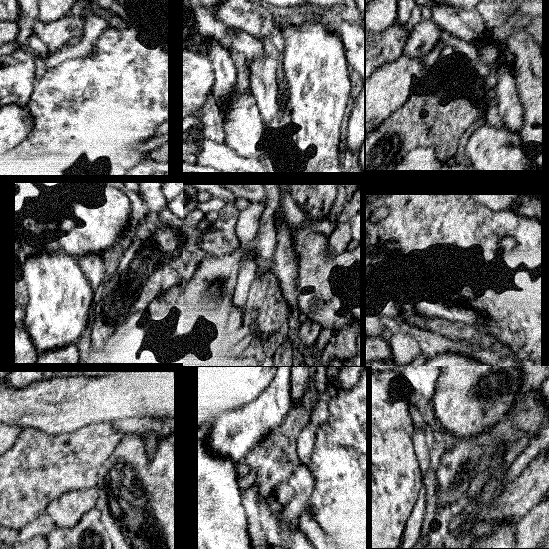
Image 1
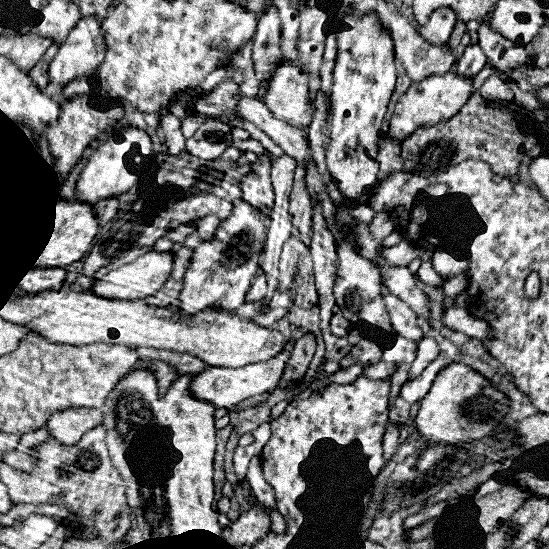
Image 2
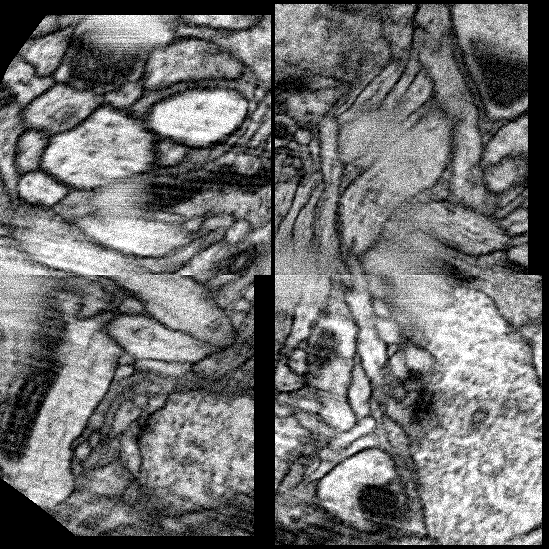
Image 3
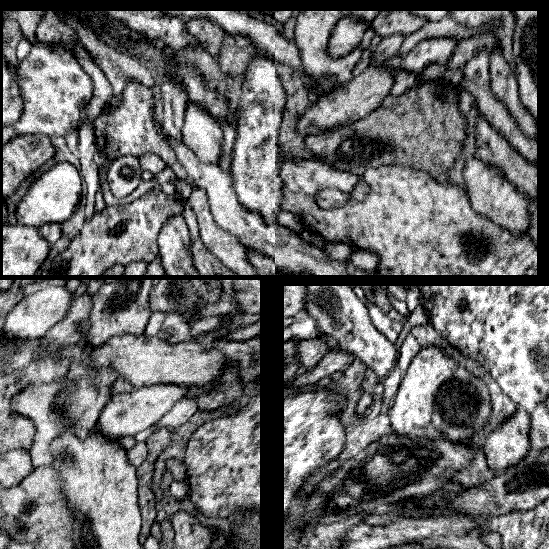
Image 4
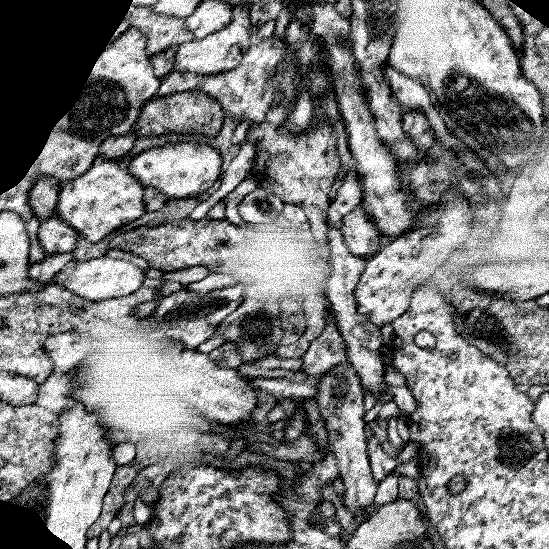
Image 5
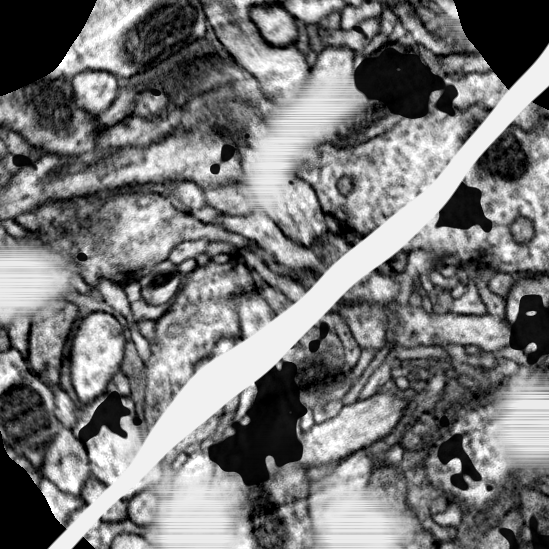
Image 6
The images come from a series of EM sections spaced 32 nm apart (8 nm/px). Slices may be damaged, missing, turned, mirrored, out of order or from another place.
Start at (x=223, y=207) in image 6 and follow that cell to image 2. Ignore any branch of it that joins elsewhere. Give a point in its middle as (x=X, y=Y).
(x=287, y=100)

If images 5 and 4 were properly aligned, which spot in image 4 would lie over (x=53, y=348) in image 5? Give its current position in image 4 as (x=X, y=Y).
(x=19, y=408)

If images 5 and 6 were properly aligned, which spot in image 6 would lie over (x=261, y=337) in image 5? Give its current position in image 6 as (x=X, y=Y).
(x=325, y=376)

